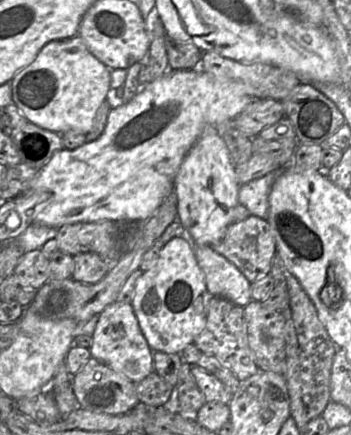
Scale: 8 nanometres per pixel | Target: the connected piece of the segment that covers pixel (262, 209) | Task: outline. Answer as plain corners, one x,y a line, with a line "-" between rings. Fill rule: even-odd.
279,169
262,178
240,185
238,201
256,217
267,220
269,215
269,195
276,179
283,170

